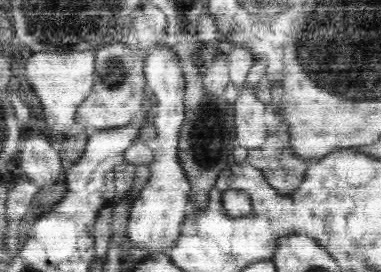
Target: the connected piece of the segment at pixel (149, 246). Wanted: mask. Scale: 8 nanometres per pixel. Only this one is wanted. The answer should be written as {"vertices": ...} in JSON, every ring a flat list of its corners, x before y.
{"vertices":[[160,50,148,56,148,88,156,94,153,110,157,138,151,144,155,157,149,164,148,180,142,186,140,196,134,200,127,224,128,238,135,246,150,251,166,251,178,238,182,225,187,219,186,209,192,204,192,185,186,168,180,158,181,128,186,120,185,80,177,59,168,50]]}

